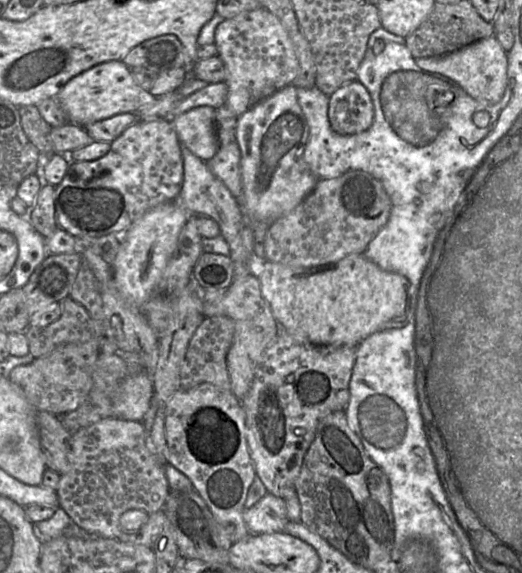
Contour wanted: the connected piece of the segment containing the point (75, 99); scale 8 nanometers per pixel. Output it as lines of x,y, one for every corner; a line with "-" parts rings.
113,60
95,65
70,79
56,99
69,122
85,127
117,114
135,113
154,102
156,97
136,84
130,67
122,61

